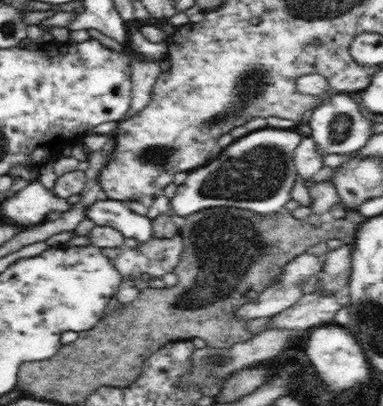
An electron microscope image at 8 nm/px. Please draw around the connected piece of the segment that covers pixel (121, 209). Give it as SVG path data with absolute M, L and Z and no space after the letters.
M97 200L87 208L87 218L99 226L109 225L138 242L155 237L149 217L131 211L128 204L116 200Z

